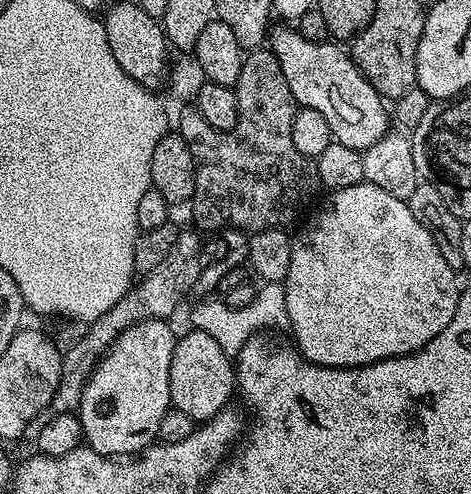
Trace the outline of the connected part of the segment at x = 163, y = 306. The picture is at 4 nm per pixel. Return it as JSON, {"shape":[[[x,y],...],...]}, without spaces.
{"shape":[[[158,269],[149,275],[142,276],[129,291],[119,299],[102,317],[97,318],[93,323],[88,324],[87,333],[71,348],[68,347],[62,354],[61,377],[59,388],[55,396],[49,402],[43,413],[32,419],[24,430],[21,438],[18,439],[16,447],[20,458],[29,458],[38,452],[39,436],[43,428],[56,416],[74,414],[81,405],[82,389],[86,381],[93,374],[98,360],[109,350],[110,344],[118,336],[133,324],[145,319],[168,320],[174,313],[179,299],[179,289],[176,281],[164,270]]]}

